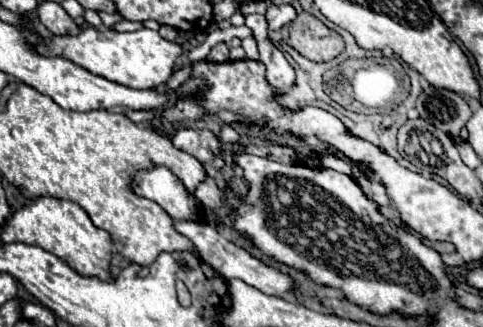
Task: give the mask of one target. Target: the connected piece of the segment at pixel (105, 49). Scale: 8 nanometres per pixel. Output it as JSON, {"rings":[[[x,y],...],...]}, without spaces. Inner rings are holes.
{"rings":[[[85,28],[77,36],[51,36],[49,42],[37,46],[39,54],[47,56],[65,56],[77,66],[113,80],[117,84],[149,90],[165,84],[175,72],[175,60],[183,54],[183,48],[177,42],[169,42],[159,36],[157,30],[141,28],[137,32],[113,32],[113,30],[97,30]]]}

